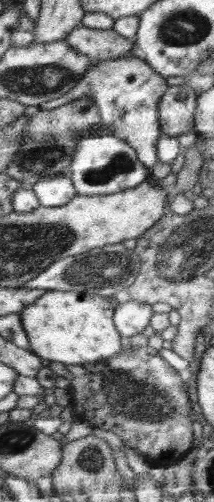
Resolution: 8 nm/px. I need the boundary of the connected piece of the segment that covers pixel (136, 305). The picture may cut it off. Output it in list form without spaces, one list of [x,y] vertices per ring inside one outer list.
[[[131,301],[117,306],[115,323],[126,340],[128,337],[145,332],[149,326],[152,326],[155,316],[155,308],[152,304]]]

